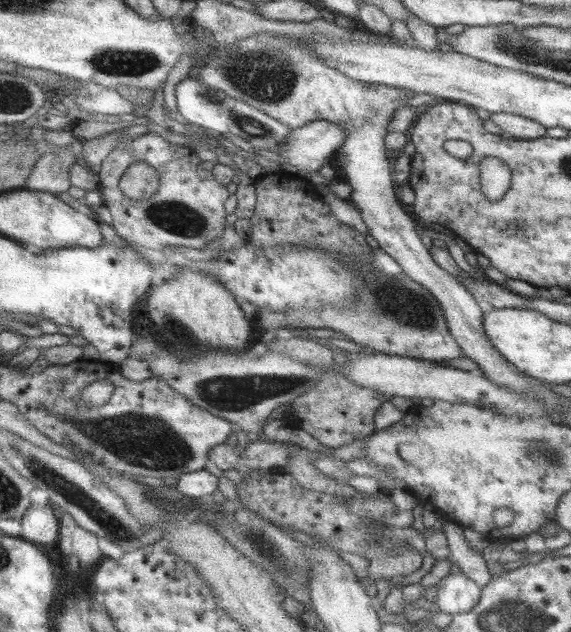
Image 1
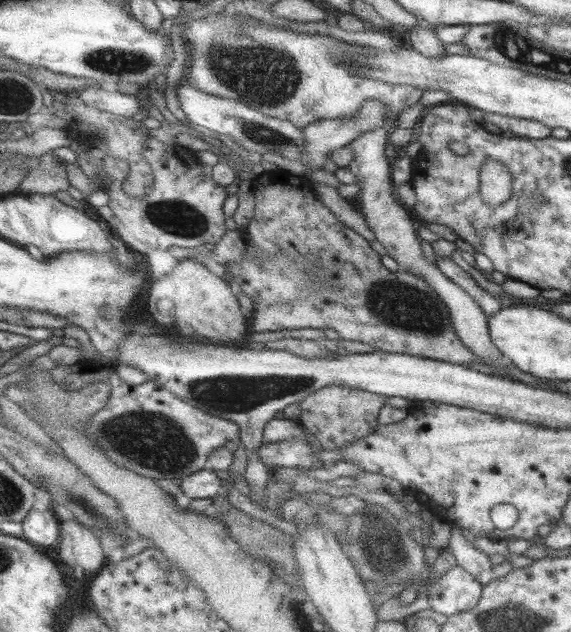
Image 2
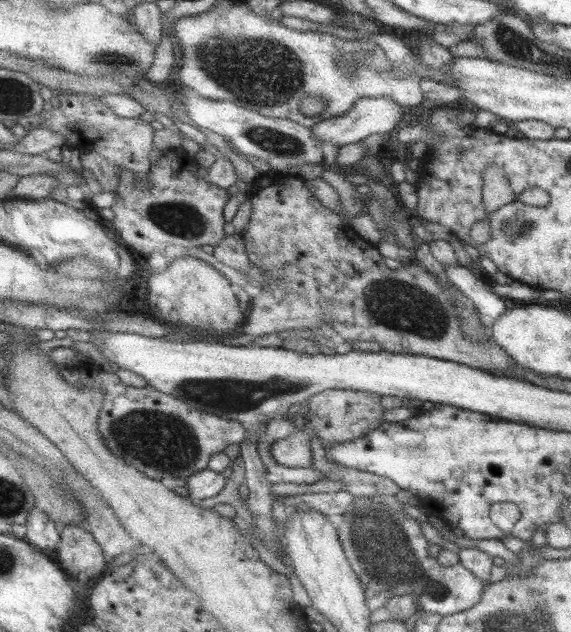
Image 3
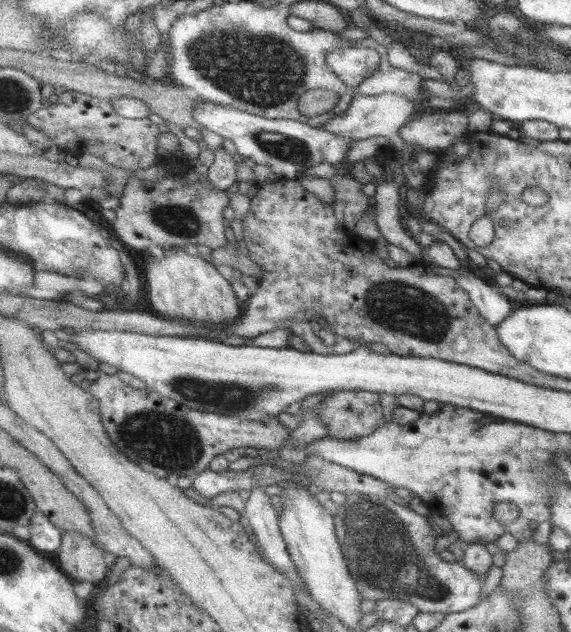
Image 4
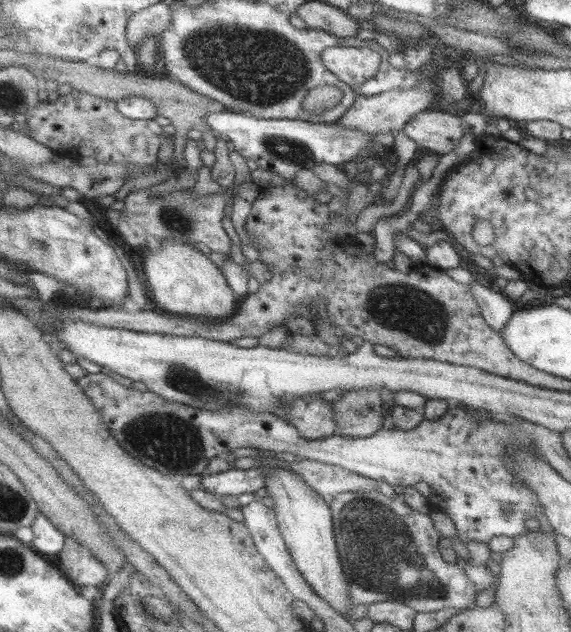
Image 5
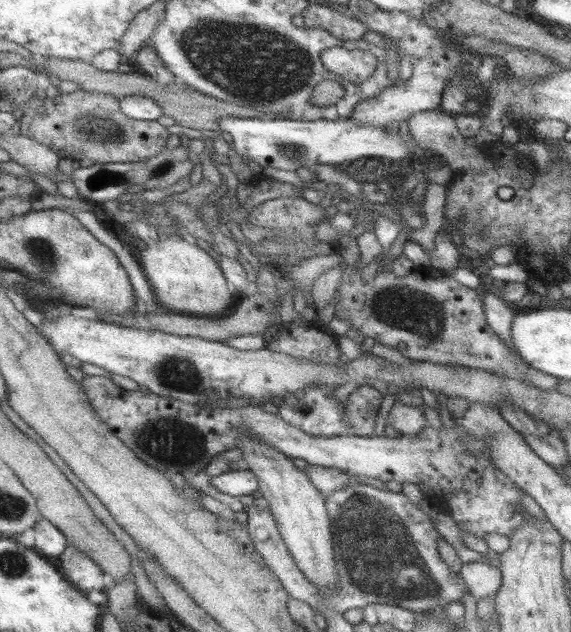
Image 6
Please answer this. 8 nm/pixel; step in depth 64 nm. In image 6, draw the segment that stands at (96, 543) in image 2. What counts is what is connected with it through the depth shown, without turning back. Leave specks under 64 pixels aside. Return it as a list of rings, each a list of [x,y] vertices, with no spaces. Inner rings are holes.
[[[70,542],[68,545],[60,556],[63,574],[83,592],[93,589],[106,592],[111,584],[109,574],[76,544]]]

